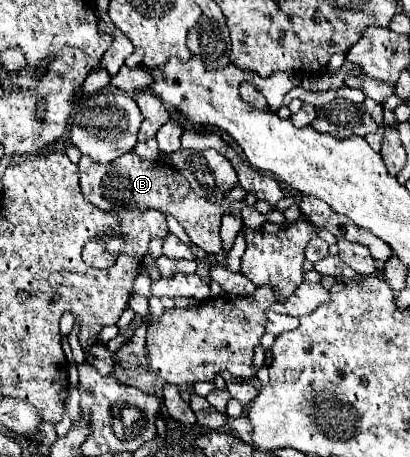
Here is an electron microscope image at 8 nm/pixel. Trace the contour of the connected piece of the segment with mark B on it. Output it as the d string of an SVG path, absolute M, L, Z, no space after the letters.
M129 151L107 165L93 163L89 157L83 155L79 161L79 177L81 177L83 197L91 201L97 209L111 211L111 213L157 209L163 215L173 215L179 221L179 225L187 231L191 241L197 247L201 247L205 253L219 253L223 249L221 235L219 235L221 217L231 207L233 201L243 199L247 193L241 185L235 185L233 189L227 191L221 203L197 197L189 187L189 181L181 173L177 173L171 165L167 165L161 159L157 161L141 159L135 151Z

